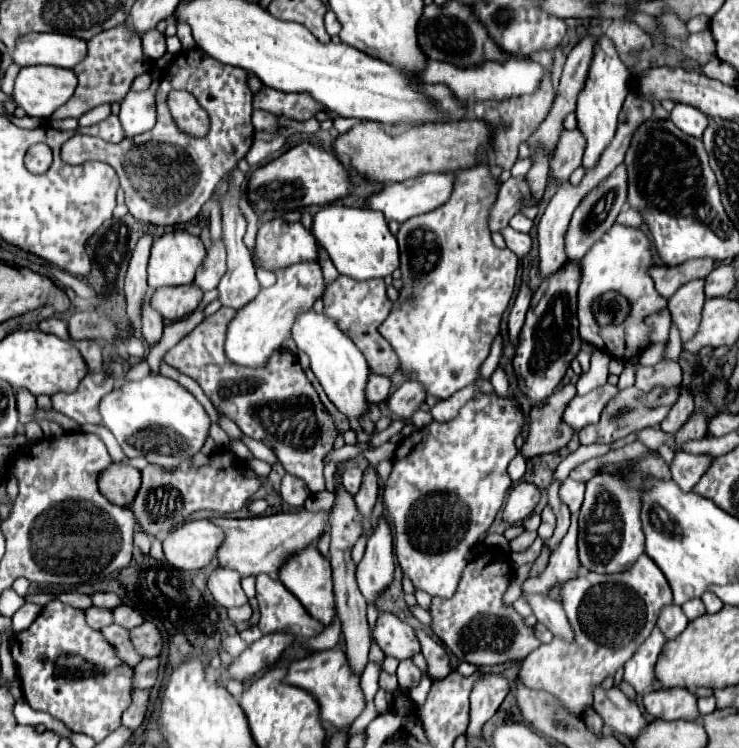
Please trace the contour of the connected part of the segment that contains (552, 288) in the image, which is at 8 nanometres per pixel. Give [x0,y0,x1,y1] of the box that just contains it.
[513,260,581,402]

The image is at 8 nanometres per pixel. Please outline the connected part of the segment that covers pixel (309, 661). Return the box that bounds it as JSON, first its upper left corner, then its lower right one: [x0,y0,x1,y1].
[285,650,367,728]

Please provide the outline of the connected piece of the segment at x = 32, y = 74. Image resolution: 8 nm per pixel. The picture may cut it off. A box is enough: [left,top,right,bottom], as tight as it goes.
[13,66,77,118]

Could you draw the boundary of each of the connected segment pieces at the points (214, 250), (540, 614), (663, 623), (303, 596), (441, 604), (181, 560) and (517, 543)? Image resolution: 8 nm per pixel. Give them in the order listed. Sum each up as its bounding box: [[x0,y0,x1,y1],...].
[[195,240,227,292],[525,594,573,642],[657,602,689,640],[277,546,335,626],[431,550,541,666],[163,520,223,570],[509,532,537,552]]

